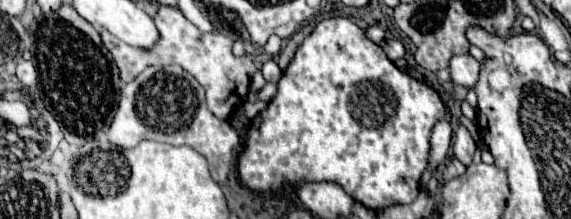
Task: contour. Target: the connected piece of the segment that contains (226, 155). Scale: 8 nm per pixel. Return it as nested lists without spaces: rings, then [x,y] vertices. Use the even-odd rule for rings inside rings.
[[[150,66],[132,82],[128,82],[120,92],[118,112],[108,130],[112,144],[122,148],[132,148],[140,140],[156,140],[174,146],[192,146],[210,164],[212,178],[224,184],[228,172],[236,160],[236,148],[240,138],[236,130],[226,120],[218,120],[206,106],[204,88],[180,66]]]

